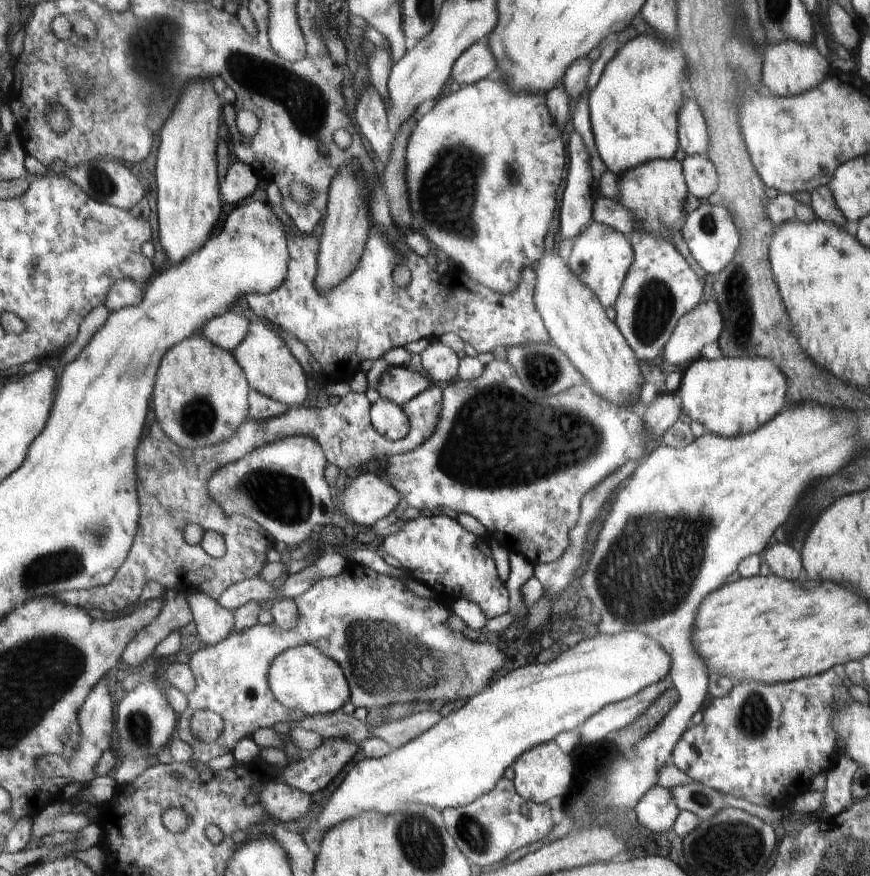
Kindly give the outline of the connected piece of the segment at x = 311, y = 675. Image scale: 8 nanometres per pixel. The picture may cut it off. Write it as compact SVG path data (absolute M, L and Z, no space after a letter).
M312 645L285 650L272 662L268 674L268 684L276 700L290 710L300 711L303 718L342 708L351 696L346 679L340 664Z

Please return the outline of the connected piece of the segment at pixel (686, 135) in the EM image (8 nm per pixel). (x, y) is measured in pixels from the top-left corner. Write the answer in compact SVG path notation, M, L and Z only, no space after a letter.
M687 91L685 104L680 112L681 147L687 156L700 155L708 158L709 132L698 103Z

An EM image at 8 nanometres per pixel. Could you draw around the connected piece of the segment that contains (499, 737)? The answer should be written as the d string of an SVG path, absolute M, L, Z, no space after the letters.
M628 631L623 633L618 633L617 635L606 636L598 635L594 633L589 635L588 638L584 638L578 641L578 644L574 645L574 648L568 649L561 652L555 660L549 663L532 664L532 666L524 666L516 670L511 670L506 674L506 676L500 676L496 682L493 682L486 687L480 694L476 697L468 699L462 708L450 712L448 716L441 718L436 725L432 726L430 730L417 736L413 741L407 742L400 748L393 748L390 754L379 759L368 759L362 760L350 770L347 777L340 784L337 790L332 794L332 798L328 800L326 808L322 810L322 814L318 816L316 822L309 824L308 829L304 838L305 842L313 841L315 838L321 838L324 840L324 836L330 828L334 825L341 824L342 821L348 821L352 817L358 817L362 812L368 813L368 810L372 812L380 812L380 814L390 814L390 812L398 812L410 804L418 803L421 805L428 805L434 807L435 809L449 809L461 807L472 803L477 800L478 797L482 797L494 790L497 786L497 782L501 780L506 774L506 770L511 769L515 764L516 760L520 758L522 753L528 752L528 750L534 748L536 745L548 741L554 741L556 736L560 732L568 732L569 729L575 726L580 727L585 721L588 721L593 714L596 714L600 709L604 709L606 705L612 705L615 702L626 700L627 698L633 697L635 694L641 692L642 689L648 688L650 685L656 685L658 681L661 681L664 677L668 676L672 668L672 656L670 656L669 650L664 650L660 644L658 644L656 639L650 638L645 632L642 631Z

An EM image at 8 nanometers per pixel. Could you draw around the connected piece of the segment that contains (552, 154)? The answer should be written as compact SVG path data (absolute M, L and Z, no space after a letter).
M486 77L481 81L475 82L474 84L469 84L466 86L461 86L460 90L457 92L453 92L448 94L448 96L444 96L441 100L437 100L436 104L430 109L424 116L421 116L415 122L414 129L409 136L408 146L406 149L406 168L405 168L405 181L408 186L408 196L410 196L410 208L412 211L413 221L411 222L412 232L414 233L422 233L430 242L434 242L436 244L436 248L438 251L443 250L449 257L460 266L462 269L473 281L479 282L483 284L485 287L488 287L490 290L496 291L502 294L508 294L514 292L517 289L517 286L520 285L521 282L521 274L524 272L526 267L536 266L538 262L540 262L541 258L544 254L544 244L550 244L550 242L544 242L544 236L546 236L546 232L548 232L548 224L550 224L550 220L554 218L554 210L556 210L556 188L558 188L558 184L560 184L560 180L562 180L562 174L564 174L564 166L566 166L566 150L564 150L564 142L562 142L562 136L560 136L560 127L557 126L556 118L554 118L554 114L550 112L548 108L548 104L546 104L546 98L541 93L527 93L523 91L522 93L514 92L512 87L506 83L503 78L500 77Z

